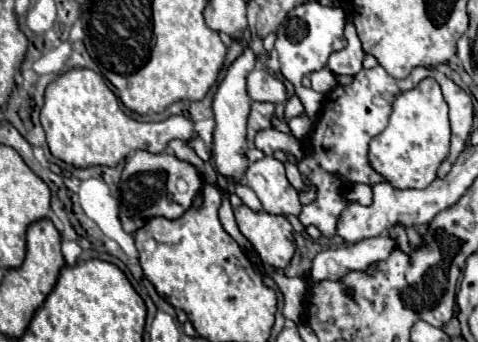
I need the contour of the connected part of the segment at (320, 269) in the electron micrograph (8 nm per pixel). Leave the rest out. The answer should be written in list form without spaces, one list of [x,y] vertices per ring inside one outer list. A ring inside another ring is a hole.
[[[389,235],[363,239],[349,247],[327,249],[313,259],[309,279],[311,283],[319,283],[325,279],[341,281],[343,275],[351,271],[367,271],[373,263],[387,259],[393,249],[397,249],[397,241]]]

